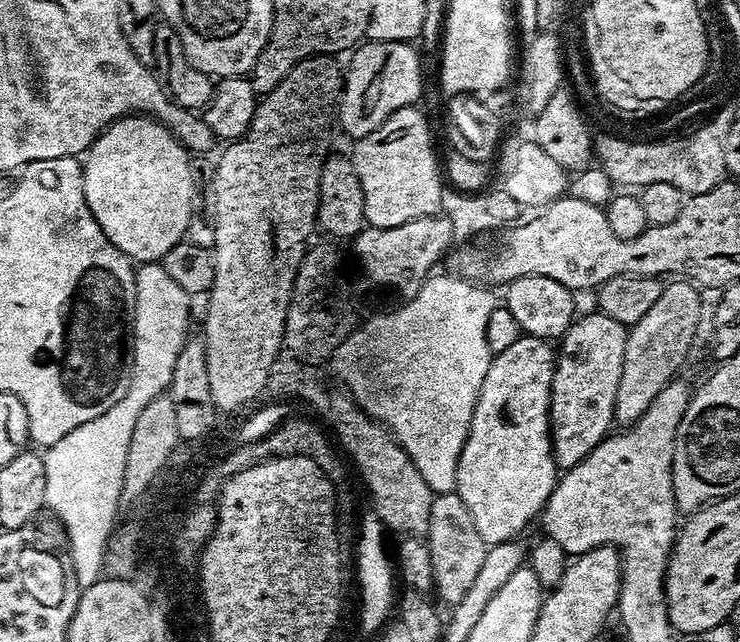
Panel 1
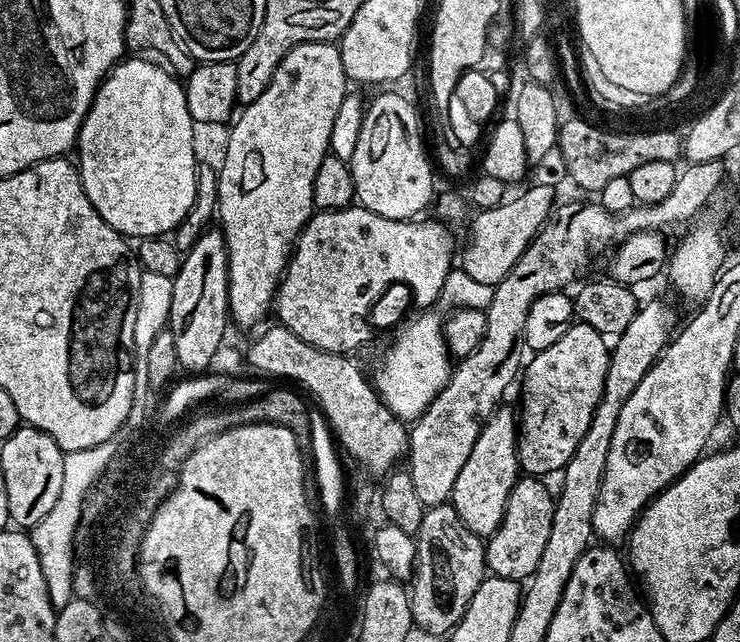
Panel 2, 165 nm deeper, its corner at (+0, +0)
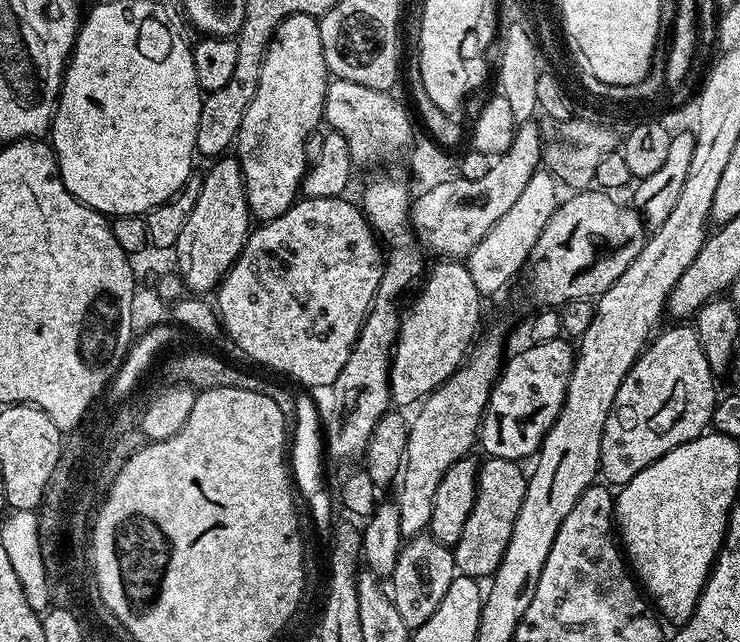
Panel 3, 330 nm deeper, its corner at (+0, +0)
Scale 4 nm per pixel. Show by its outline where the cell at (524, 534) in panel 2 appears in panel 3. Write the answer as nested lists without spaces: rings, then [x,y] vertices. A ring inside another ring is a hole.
[[[491,458],[485,461],[478,468],[476,501],[470,510],[470,518],[462,530],[462,538],[454,545],[459,575],[473,578],[491,577],[500,567],[528,489],[528,476],[517,461]]]

